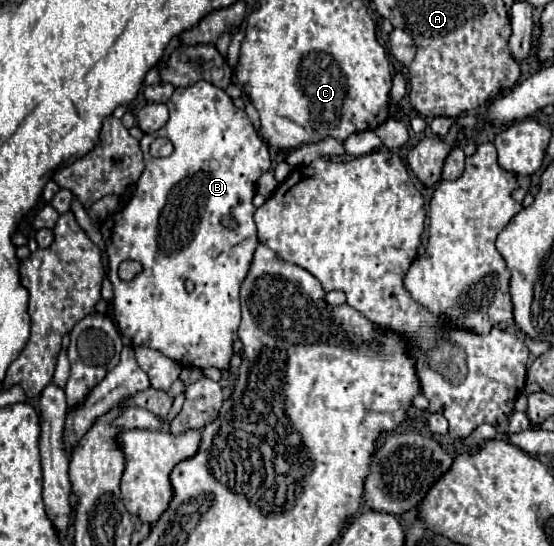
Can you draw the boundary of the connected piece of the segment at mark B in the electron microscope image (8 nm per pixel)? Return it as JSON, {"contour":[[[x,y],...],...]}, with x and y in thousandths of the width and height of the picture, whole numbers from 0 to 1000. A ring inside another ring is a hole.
{"contour":[[[359,147],[348,158],[316,161],[301,198],[301,227],[287,242],[262,245],[255,253],[262,315],[247,333],[244,355],[222,385],[197,396],[182,414],[197,473],[197,513],[208,538],[204,582],[211,586],[218,612],[240,623],[240,634],[287,641],[327,670],[388,670],[403,678],[413,670],[421,652],[421,623],[428,619],[435,590],[431,527],[468,447],[457,407],[460,341],[468,322],[486,311],[489,289],[482,264],[464,249],[442,201],[424,198],[417,179],[381,150]],[[283,249],[301,249],[312,260],[316,275],[309,286],[276,289],[269,282],[269,267]],[[410,392],[424,396],[431,410],[428,421],[399,414],[399,399]],[[226,476],[244,476],[258,487],[236,516],[222,516],[211,505],[211,491]],[[338,513],[352,520],[345,538],[334,527]]]}

